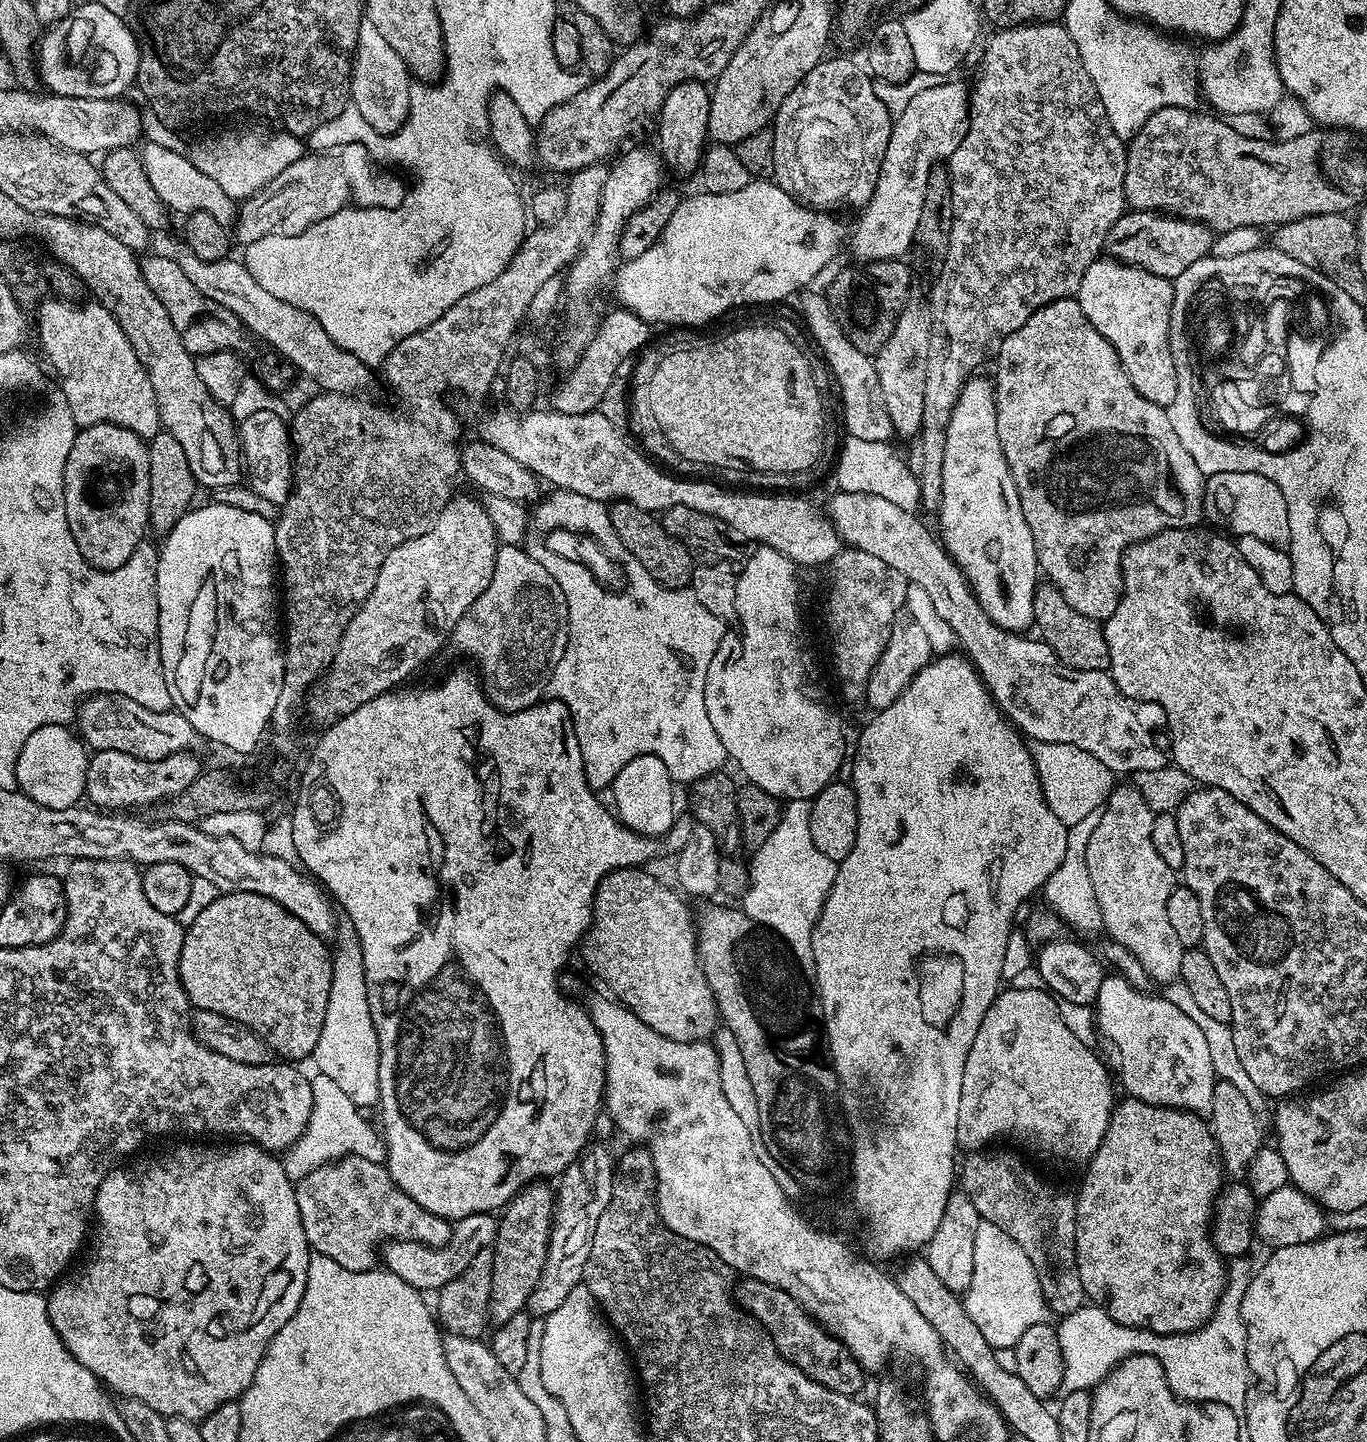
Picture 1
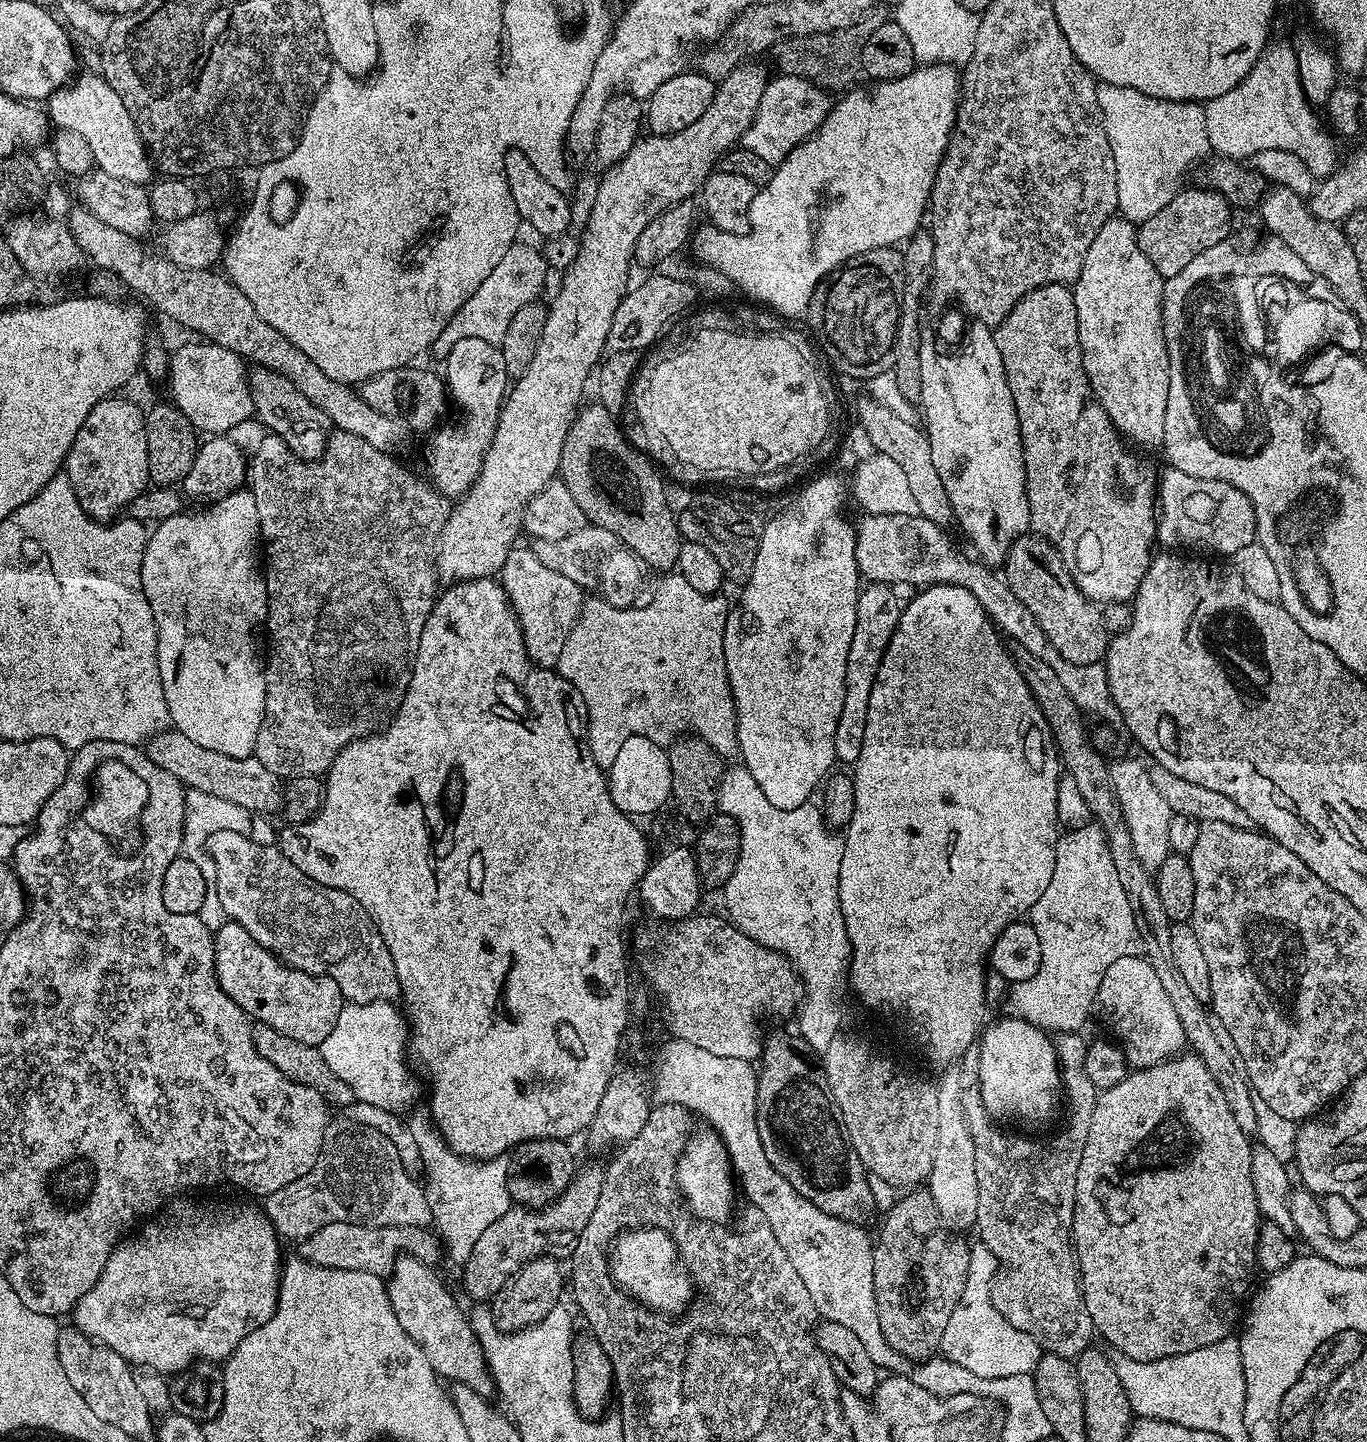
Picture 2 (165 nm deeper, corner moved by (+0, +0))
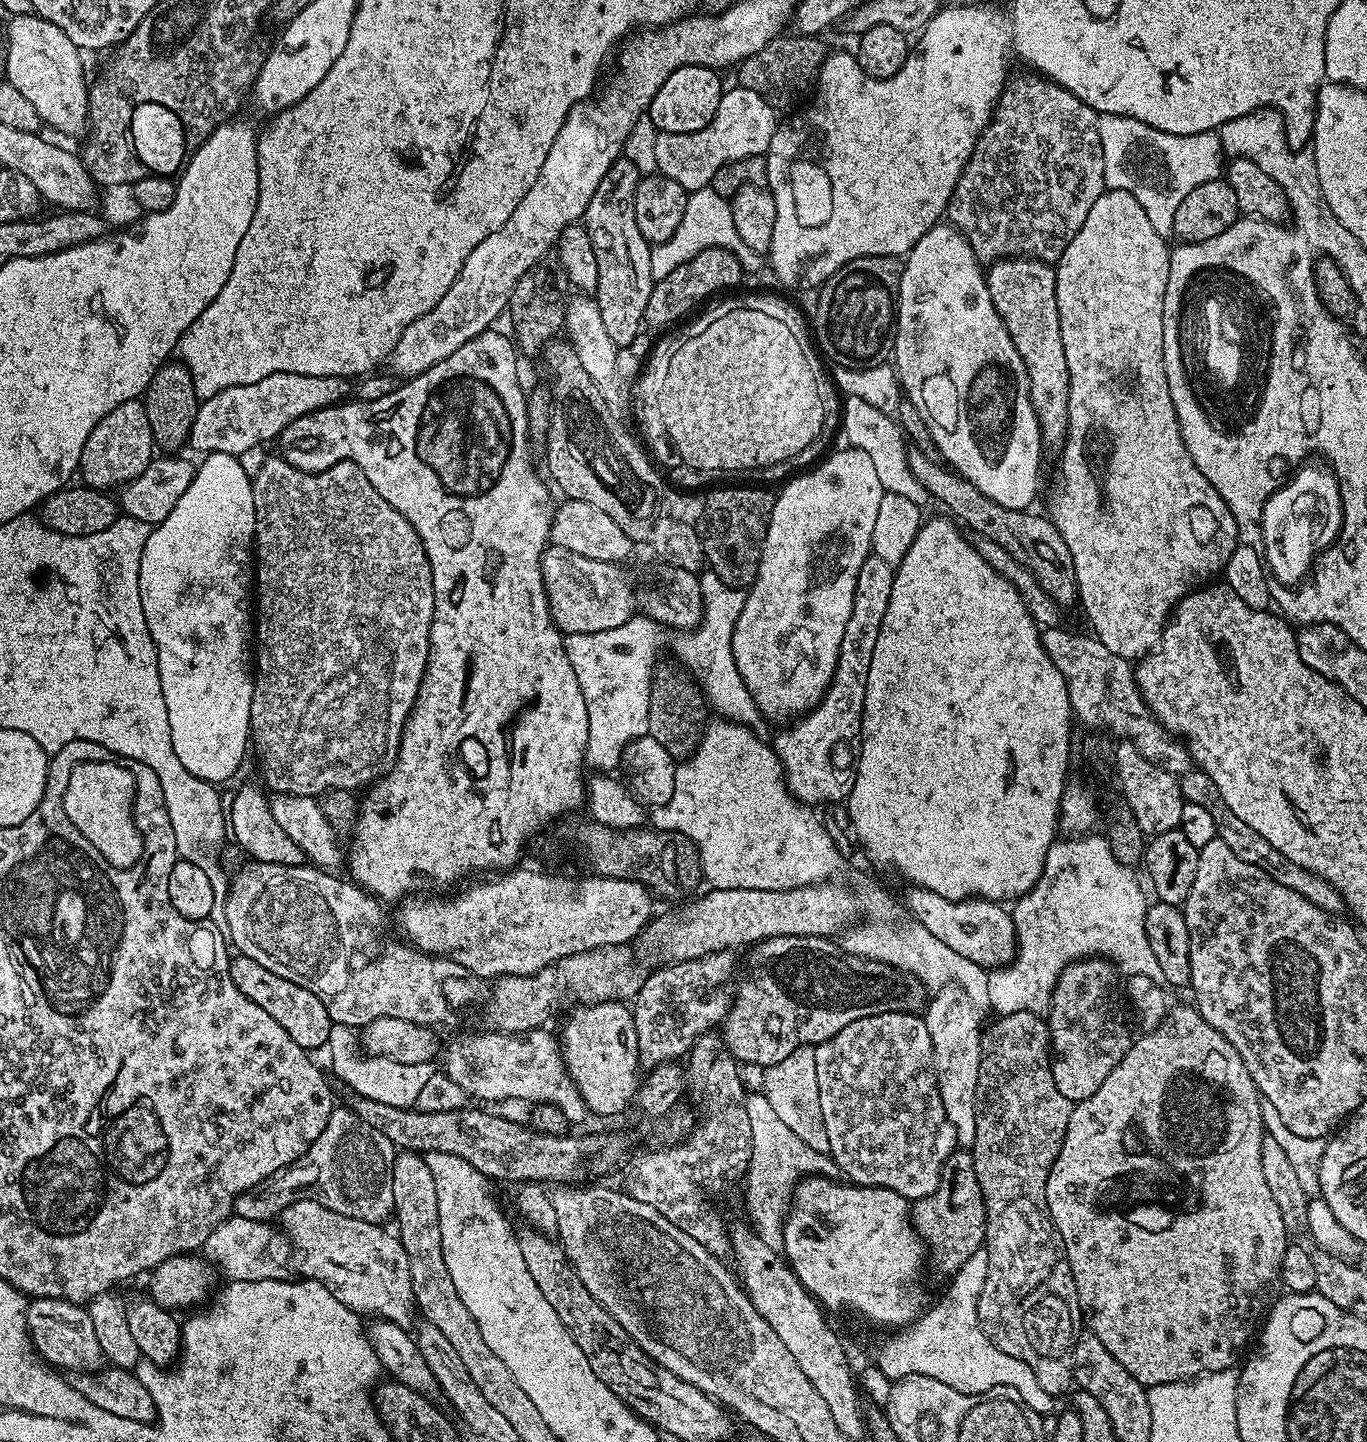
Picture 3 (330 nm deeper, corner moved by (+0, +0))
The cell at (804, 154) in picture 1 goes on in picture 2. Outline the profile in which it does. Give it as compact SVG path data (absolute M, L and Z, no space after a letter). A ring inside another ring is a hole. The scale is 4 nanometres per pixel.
M780 74L777 77L777 80L776 77L769 79L766 90L762 94L762 102L758 102L758 114L754 118L750 130L746 130L742 141L743 147L754 150L754 154L760 155L764 161L770 162L774 166L788 157L796 149L798 142L807 140L819 128L820 123L831 112L834 103L833 97L828 97L829 93L815 80L809 80L806 76L787 74Z

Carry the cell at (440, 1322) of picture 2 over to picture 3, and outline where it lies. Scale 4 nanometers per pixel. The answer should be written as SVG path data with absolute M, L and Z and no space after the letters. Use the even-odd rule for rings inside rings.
M311 1198L294 1202L278 1217L278 1224L288 1231L292 1239L292 1264L305 1280L317 1280L342 1306L346 1306L353 1314L366 1312L370 1318L383 1318L394 1322L399 1328L411 1329L412 1312L417 1311L414 1298L414 1286L410 1282L410 1258L406 1258L406 1250L402 1246L399 1235L395 1231L379 1224L362 1222L362 1218L346 1218L346 1214L338 1214Z

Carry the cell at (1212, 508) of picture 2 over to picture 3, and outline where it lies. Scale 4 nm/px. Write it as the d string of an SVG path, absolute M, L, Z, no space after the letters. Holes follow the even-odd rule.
M1108 190L1105 191L1103 196L1098 198L1098 202L1094 202L1090 214L1086 214L1086 222L1082 226L1082 230L1078 230L1078 234L1074 234L1070 246L1066 246L1066 250L1054 264L1056 270L1056 297L1058 298L1058 322L1062 322L1062 350L1066 354L1066 370L1070 376L1070 386L1068 387L1068 432L1064 435L1063 445L1058 452L1058 455L1060 455L1060 489L1057 490L1056 497L1052 500L1050 519L1052 525L1058 530L1058 534L1062 534L1062 542L1066 542L1066 550L1070 550L1070 558L1074 562L1078 604L1079 607L1084 607L1084 616L1088 619L1089 626L1092 627L1089 628L1091 635L1100 640L1102 646L1107 646L1112 653L1118 654L1118 658L1126 658L1129 662L1143 660L1160 643L1160 636L1164 633L1164 626L1168 623L1182 597L1187 596L1189 592L1201 586L1207 585L1213 578L1219 577L1223 573L1224 563L1228 561L1230 554L1234 554L1234 550L1238 546L1234 514L1230 514L1230 510L1226 506L1226 502L1222 502L1218 490L1214 490L1214 486L1210 486L1210 482L1206 482L1202 470L1198 470L1198 466L1194 466L1194 458L1190 458L1190 452L1186 450L1186 446L1180 440L1180 429L1176 426L1174 402L1170 398L1170 386L1166 382L1164 347L1162 346L1162 330L1164 329L1162 326L1162 310L1164 309L1166 282L1170 278L1170 266L1173 263L1170 259L1170 248L1168 252L1168 243L1169 241L1165 237L1158 234L1158 230L1154 230L1150 218L1146 218L1146 210L1142 210L1142 205L1138 202L1138 198L1134 198L1126 190Z

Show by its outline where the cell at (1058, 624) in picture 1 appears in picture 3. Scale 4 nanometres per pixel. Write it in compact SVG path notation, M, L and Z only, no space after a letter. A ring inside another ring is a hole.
M916 448L907 449L907 458L913 477L928 491L933 501L941 500L957 521L965 520L977 532L977 537L984 537L1002 546L1015 562L1021 563L1034 576L1038 586L1042 586L1042 590L1046 590L1046 594L1050 594L1052 601L1061 609L1068 610L1071 604L1077 603L1074 562L1070 558L1070 550L1066 550L1062 534L1058 534L1047 515L1039 516L1036 510L998 506L998 502L986 498L986 494L966 482L966 478L943 463L929 460Z

